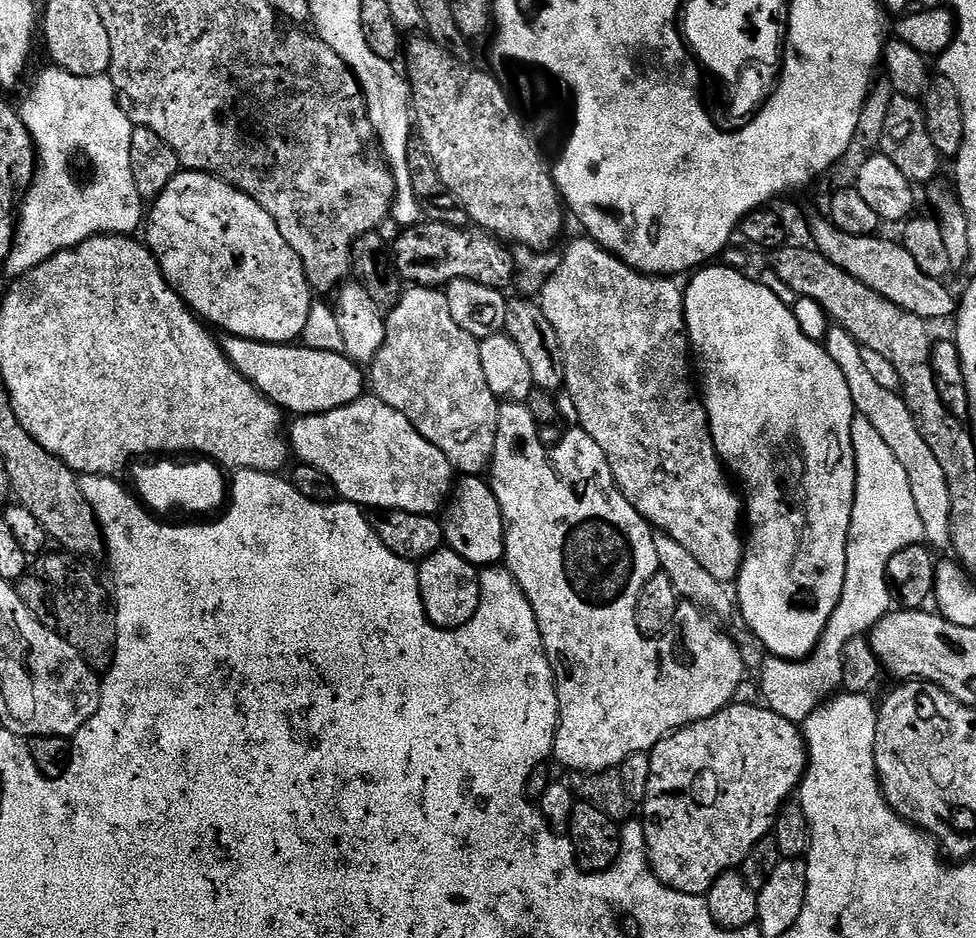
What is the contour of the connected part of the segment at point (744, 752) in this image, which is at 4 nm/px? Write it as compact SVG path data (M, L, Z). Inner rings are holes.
M733 702L721 712L714 713L710 718L699 720L697 724L690 724L687 728L673 732L672 735L658 742L650 755L650 786L646 798L642 802L644 816L642 823L646 834L646 846L648 847L648 861L652 863L652 869L657 878L668 888L678 890L687 896L704 896L712 889L714 882L723 872L731 872L739 869L740 863L752 852L752 847L763 838L764 835L773 831L776 817L782 809L793 799L794 793L799 789L800 781L804 779L804 773L808 770L808 744L804 740L801 725L794 721L787 721L780 717L767 706L755 708L752 704L740 704Z

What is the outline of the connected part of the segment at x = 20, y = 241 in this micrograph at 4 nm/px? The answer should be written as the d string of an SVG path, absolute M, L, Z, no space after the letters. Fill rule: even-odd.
M48 66L18 111L36 146L36 176L18 208L16 238L6 261L12 278L95 236L132 236L141 231L146 201L134 186L130 166L134 125L120 108L111 75L75 76L65 68ZM79 152L96 171L88 185L72 173L72 159Z

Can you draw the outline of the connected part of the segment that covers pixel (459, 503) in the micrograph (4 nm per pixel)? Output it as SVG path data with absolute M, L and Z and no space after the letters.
M464 474L455 481L442 512L444 543L466 562L496 566L504 558L504 519L491 483L476 474Z

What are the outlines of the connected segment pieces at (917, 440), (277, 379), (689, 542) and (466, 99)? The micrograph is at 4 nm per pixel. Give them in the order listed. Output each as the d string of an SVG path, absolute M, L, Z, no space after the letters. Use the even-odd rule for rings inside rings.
M832 326L826 339L826 347L830 358L838 362L838 368L846 377L846 386L850 386L850 398L854 402L857 413L866 417L870 426L882 434L886 446L894 453L894 458L902 462L906 470L906 478L910 478L910 490L914 494L914 504L918 506L918 516L924 526L924 540L933 549L952 547L952 514L950 512L950 486L946 486L946 474L942 474L942 466L938 458L934 458L934 450L926 446L926 438L918 430L910 410L906 406L903 395L882 390L866 370L862 363L862 348L846 329Z
M225 335L222 347L226 358L233 364L242 378L249 380L270 402L274 402L285 413L293 417L320 416L335 408L346 406L359 400L366 392L366 372L361 365L354 363L343 352L327 352L305 346L290 344L267 344L261 340L247 340L241 336Z
M587 238L574 241L568 249L563 249L562 255L561 265L546 282L538 297L538 303L560 339L565 364L563 387L568 390L568 396L572 399L572 408L580 419L579 427L586 434L590 434L590 438L594 438L598 446L602 446L610 462L610 470L614 474L616 485L620 488L620 493L632 503L634 510L638 510L638 514L642 514L653 529L668 533L670 538L674 538L674 542L686 546L686 550L690 550L690 554L694 554L694 558L698 558L698 562L702 562L702 566L706 566L706 570L710 570L710 574L714 574L718 582L733 583L744 561L746 543L742 535L742 496L737 489L737 493L732 489L733 481L726 471L725 464L720 461L719 454L716 453L704 401L698 395L698 388L694 383L694 364L690 359L688 327L684 317L684 288L676 285L675 279L645 276L644 273L637 272L626 262L622 262L617 256L613 256L611 252L607 252Z
M416 34L407 41L406 75L412 85L412 111L418 139L428 148L440 180L450 193L460 195L460 204L468 211L473 225L513 245L524 244L537 250L548 250L564 228L566 208L552 179L549 165L530 135L521 113L512 105L513 97L491 71L471 68L451 48L445 48L427 34Z

